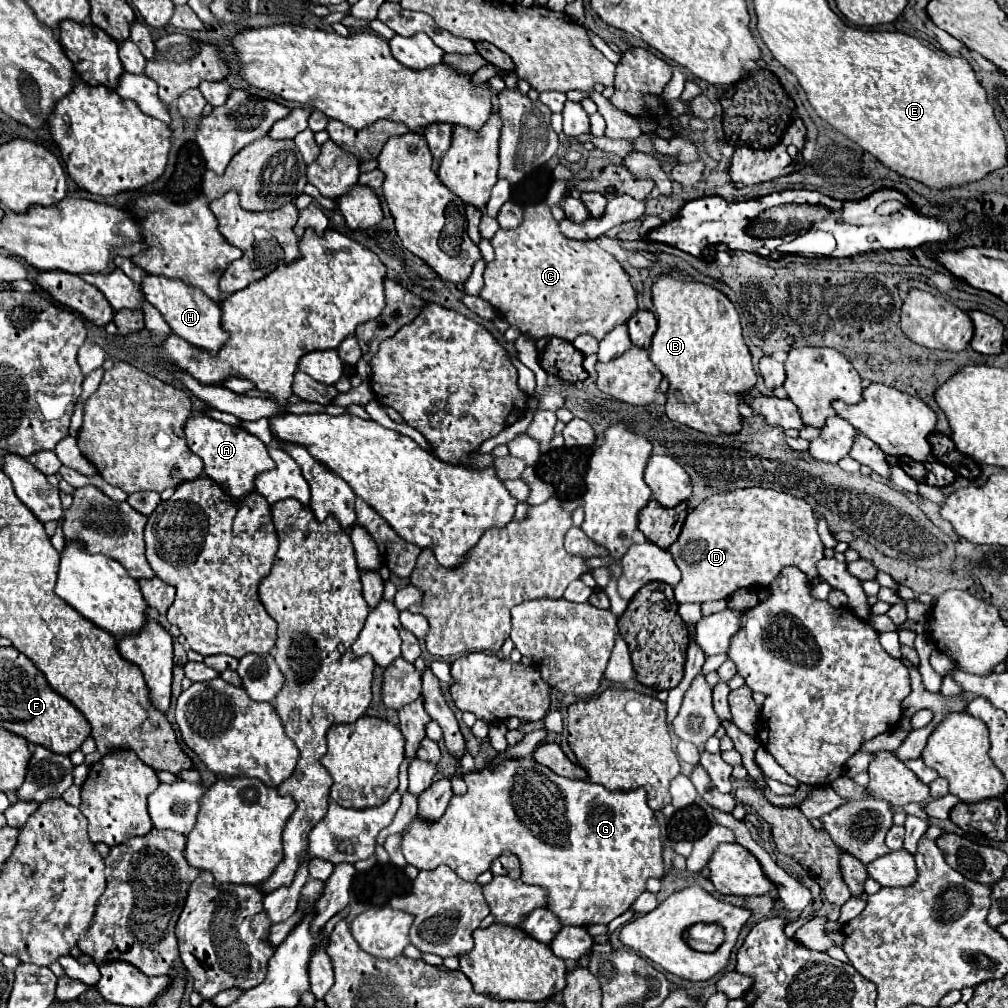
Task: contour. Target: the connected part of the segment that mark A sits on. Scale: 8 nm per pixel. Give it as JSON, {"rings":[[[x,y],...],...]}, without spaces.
{"rings":[[[198,415],[188,419],[184,431],[188,447],[204,461],[204,473],[210,479],[214,479],[220,485],[220,489],[224,489],[224,493],[228,493],[230,497],[244,499],[246,493],[254,491],[256,475],[274,469],[274,461],[270,459],[266,445],[258,437],[244,431],[242,427],[230,427],[206,415]]]}

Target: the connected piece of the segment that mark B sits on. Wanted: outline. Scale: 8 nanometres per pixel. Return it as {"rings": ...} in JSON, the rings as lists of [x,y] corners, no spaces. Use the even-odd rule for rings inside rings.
{"rings":[[[672,273],[656,279],[652,301],[658,329],[648,351],[652,363],[670,381],[666,393],[668,419],[710,435],[740,433],[742,415],[738,405],[754,389],[756,373],[742,339],[738,311],[730,299],[710,285],[684,283],[678,279],[678,273]],[[676,389],[682,391],[684,403],[676,401]]]}

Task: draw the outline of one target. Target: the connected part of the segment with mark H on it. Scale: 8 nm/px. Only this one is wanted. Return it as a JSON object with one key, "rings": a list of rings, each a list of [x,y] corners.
{"rings":[[[146,275],[140,287],[148,303],[154,305],[162,313],[162,317],[166,319],[174,335],[188,341],[190,345],[196,345],[198,349],[206,349],[212,355],[216,355],[222,349],[222,345],[228,339],[228,333],[222,329],[222,313],[220,313],[218,303],[210,301],[206,295],[202,295],[202,291],[192,289],[184,285],[182,281],[174,281],[168,277]]]}

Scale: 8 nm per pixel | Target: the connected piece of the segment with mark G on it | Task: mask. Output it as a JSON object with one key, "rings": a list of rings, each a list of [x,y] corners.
{"rings":[[[506,759],[498,763],[496,767],[486,767],[482,771],[474,771],[470,775],[464,775],[464,781],[468,785],[466,795],[462,797],[452,797],[446,813],[442,815],[440,821],[434,823],[424,823],[422,819],[414,817],[412,823],[404,829],[404,839],[402,839],[402,853],[410,865],[416,869],[434,869],[438,865],[448,865],[456,875],[460,875],[466,881],[476,881],[476,877],[484,871],[488,871],[490,863],[500,857],[504,851],[512,851],[520,863],[522,863],[522,881],[528,885],[538,885],[550,893],[550,911],[560,919],[562,925],[580,925],[580,927],[590,927],[596,923],[608,925],[614,917],[622,915],[632,907],[632,903],[638,899],[640,893],[646,891],[646,881],[650,877],[662,879],[664,875],[664,863],[662,863],[662,841],[660,841],[660,827],[654,817],[654,811],[646,805],[646,791],[644,789],[634,789],[634,791],[610,791],[604,789],[602,785],[596,785],[592,781],[576,781],[576,779],[566,779],[558,777],[552,773],[548,767],[538,765],[534,759]]]}

